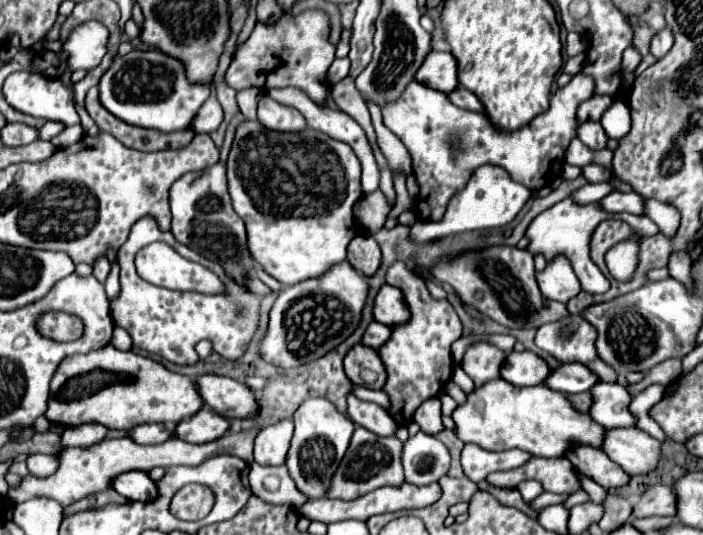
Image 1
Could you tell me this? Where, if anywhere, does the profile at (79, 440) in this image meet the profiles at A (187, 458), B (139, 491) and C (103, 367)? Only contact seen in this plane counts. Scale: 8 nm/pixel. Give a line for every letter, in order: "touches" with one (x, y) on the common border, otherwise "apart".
A: touches (83, 446)
B: apart
C: touches (89, 423)

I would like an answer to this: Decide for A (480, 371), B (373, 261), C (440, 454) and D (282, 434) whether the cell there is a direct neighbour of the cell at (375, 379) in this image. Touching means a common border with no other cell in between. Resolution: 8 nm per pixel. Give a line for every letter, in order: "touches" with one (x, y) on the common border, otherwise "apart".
A: apart
B: apart
C: apart
D: apart

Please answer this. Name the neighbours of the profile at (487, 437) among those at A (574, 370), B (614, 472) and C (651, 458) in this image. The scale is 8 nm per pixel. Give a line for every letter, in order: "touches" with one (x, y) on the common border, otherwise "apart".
A: touches (554, 390)
B: touches (581, 444)
C: touches (603, 439)

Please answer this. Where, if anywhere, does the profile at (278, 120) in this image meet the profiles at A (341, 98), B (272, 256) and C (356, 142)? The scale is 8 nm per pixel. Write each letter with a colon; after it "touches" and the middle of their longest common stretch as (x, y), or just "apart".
A: apart
B: touches (278, 130)
C: touches (289, 106)

